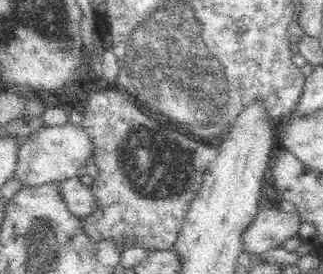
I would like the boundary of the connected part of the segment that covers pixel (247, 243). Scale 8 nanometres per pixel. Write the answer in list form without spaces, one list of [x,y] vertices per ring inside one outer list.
[[[266,204],[267,209],[259,211],[253,223],[241,235],[242,250],[254,258],[268,250],[279,248],[286,239],[297,237],[304,219],[295,211]]]

